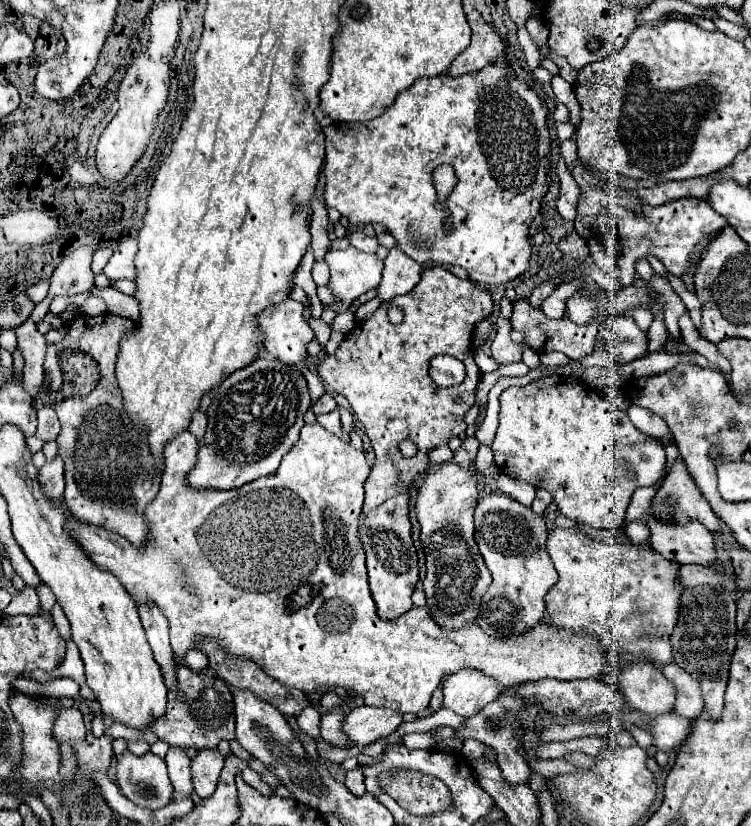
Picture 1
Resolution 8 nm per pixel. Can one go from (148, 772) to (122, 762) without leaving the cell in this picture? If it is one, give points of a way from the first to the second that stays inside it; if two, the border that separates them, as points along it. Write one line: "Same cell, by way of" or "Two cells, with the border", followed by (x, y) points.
Same cell, by way of (137, 765)

